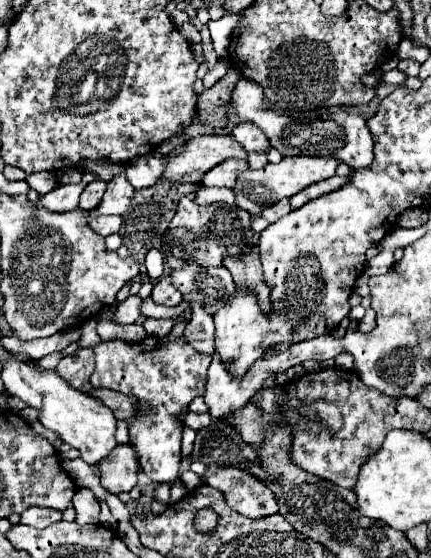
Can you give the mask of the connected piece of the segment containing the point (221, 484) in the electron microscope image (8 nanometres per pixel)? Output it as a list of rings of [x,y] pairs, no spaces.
[[[208,464],[202,476],[204,484],[218,488],[224,494],[226,504],[248,518],[264,518],[278,512],[278,502],[256,476],[240,470],[236,466],[216,466]]]

